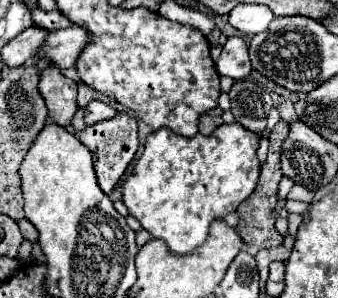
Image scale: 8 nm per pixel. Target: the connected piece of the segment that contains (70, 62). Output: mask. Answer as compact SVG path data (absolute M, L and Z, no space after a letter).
M80 27L58 29L52 31L38 57L48 57L52 63L60 65L60 69L76 67L76 61L88 41L92 41L92 33L88 33L86 29Z

